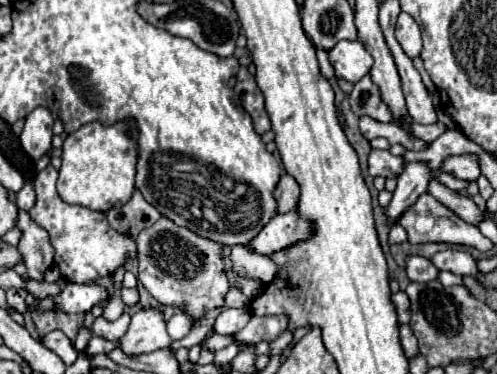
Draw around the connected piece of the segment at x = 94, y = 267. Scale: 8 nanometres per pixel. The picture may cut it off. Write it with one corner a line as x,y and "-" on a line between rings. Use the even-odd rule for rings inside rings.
48,165
38,173
34,181
36,205
30,211
30,217
36,225
44,227
50,233
52,245
56,249
54,263
60,267
62,275
74,283
92,283
98,277
112,275
126,261
132,261
136,257
134,239
114,231
108,225
104,213
80,205
64,203
56,191
56,179
58,179
58,171
52,165

